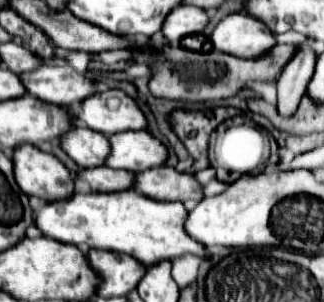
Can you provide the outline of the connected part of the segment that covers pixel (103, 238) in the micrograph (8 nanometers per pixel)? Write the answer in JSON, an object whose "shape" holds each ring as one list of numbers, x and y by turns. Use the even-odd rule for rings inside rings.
{"shape":[[134,189,114,193,78,193,70,199,46,203,34,213,34,225,42,235,62,243,78,245,84,249,106,249,132,255,142,265,152,265,162,259,174,259,184,253,206,255,206,249,190,239,184,231,188,211,182,203,154,201]]}

